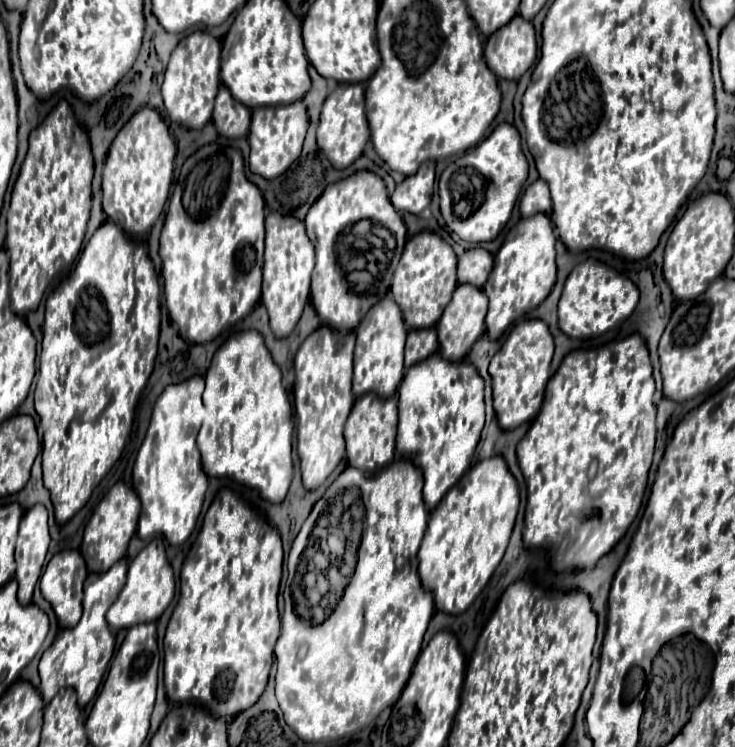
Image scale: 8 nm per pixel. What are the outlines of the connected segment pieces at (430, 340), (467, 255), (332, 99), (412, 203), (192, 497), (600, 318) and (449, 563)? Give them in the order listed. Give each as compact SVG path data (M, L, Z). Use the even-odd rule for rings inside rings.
M435 328L429 330L411 330L407 336L405 346L405 368L429 358L437 352L437 332Z
M471 248L463 252L459 258L459 284L471 284L475 288L483 288L493 268L493 256L483 248Z
M351 84L331 94L323 104L321 124L317 128L317 144L325 152L331 166L335 170L345 170L347 166L351 166L363 154L369 138L371 132L365 116L365 90L361 88L361 84Z
M423 162L417 174L397 184L391 196L391 204L401 212L419 214L431 202L433 184L435 184L435 162Z
M195 376L187 382L167 386L155 402L147 436L133 466L133 488L141 500L137 528L141 540L163 536L171 546L179 546L195 530L207 490L207 474L201 470L201 456L195 446L205 416L201 402L204 388L204 378Z
M587 260L575 266L565 282L563 296L559 300L559 328L569 338L579 338L579 340L597 338L603 332L611 330L615 324L629 318L637 302L639 302L639 290L629 278L615 272L613 268Z
M501 456L477 462L447 492L431 512L425 538L419 548L419 576L423 588L433 594L435 608L445 614L463 614L485 588L499 566L519 510L517 482Z

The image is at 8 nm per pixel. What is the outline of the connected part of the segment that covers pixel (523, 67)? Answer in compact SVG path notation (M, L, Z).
M515 16L507 26L489 36L485 62L497 78L519 80L537 60L537 42L531 22Z

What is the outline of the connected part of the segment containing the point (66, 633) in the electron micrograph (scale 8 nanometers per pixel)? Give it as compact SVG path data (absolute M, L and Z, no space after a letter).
M119 560L111 566L105 574L89 574L85 580L85 596L83 596L83 616L75 628L61 630L57 634L57 640L49 650L45 650L41 662L39 662L39 674L41 674L41 696L47 702L53 700L53 696L61 688L75 688L79 706L85 708L89 700L97 694L99 684L103 682L103 676L107 672L109 660L114 656L115 637L109 630L109 624L105 622L105 612L113 604L113 598L121 592L121 586L125 584L125 570L127 560Z

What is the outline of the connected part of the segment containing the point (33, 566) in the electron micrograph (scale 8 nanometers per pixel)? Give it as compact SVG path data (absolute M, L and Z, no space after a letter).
M37 504L33 506L33 510L27 510L23 514L15 548L15 562L17 562L15 578L19 582L17 598L21 606L27 606L31 602L35 584L45 564L49 542L51 538L49 538L48 512L45 506Z

